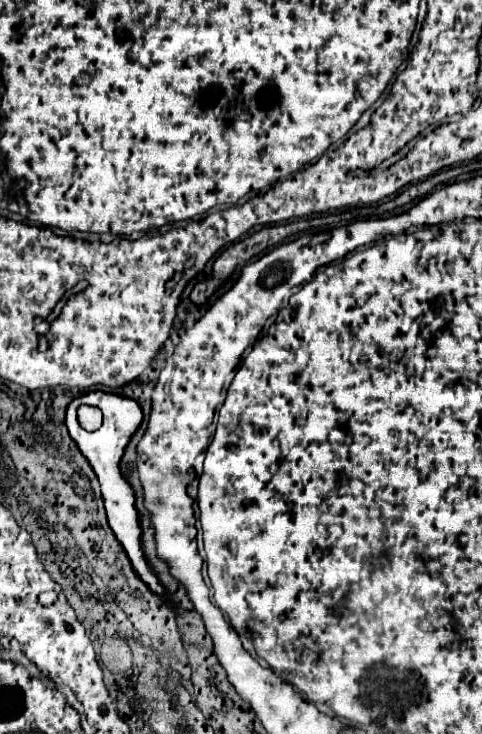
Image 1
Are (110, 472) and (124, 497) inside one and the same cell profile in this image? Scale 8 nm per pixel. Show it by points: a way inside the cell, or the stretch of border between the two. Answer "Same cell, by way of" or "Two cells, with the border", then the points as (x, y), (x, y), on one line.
Same cell, by way of (112, 485)

